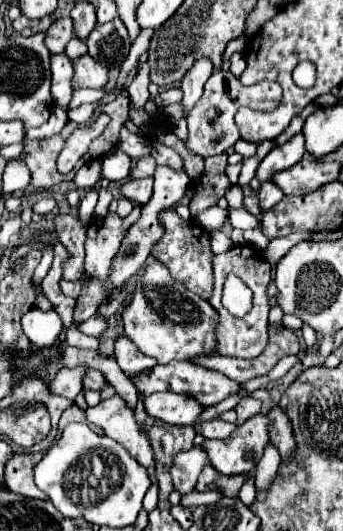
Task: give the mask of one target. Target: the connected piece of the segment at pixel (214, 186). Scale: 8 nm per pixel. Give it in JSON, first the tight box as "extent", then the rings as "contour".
{"extent":[190,154,232,216],"contour":[[[220,154],[220,156],[210,156],[206,158],[206,170],[202,174],[202,178],[194,184],[194,198],[190,202],[190,212],[192,216],[196,216],[198,212],[216,206],[218,200],[224,196],[224,192],[232,186],[230,180],[224,174],[226,168],[226,158],[228,154]]]}

